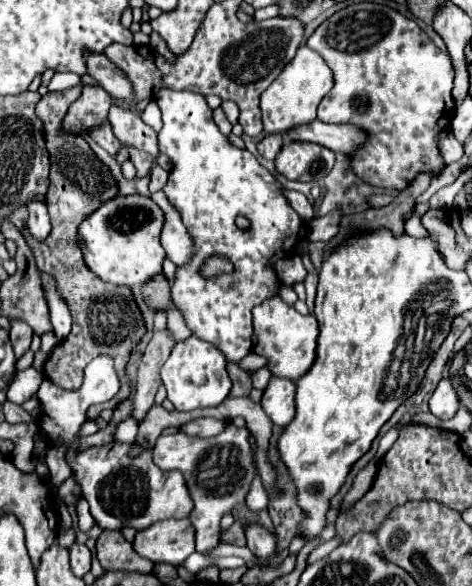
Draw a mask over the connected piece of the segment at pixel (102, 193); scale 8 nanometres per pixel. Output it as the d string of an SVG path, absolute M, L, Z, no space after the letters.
M82 86L64 92L48 92L36 104L36 114L44 124L44 140L50 154L50 186L48 186L46 200L48 200L48 212L52 220L52 232L44 240L36 240L28 232L28 228L22 228L22 234L34 252L40 272L54 276L58 292L64 298L72 316L72 332L64 342L60 342L54 348L54 352L50 354L44 366L44 374L56 386L62 386L66 390L76 390L82 386L84 368L90 360L94 360L100 354L108 354L116 360L116 372L120 376L122 388L110 402L88 408L88 418L98 418L102 410L114 409L114 406L118 406L122 400L130 396L132 384L126 376L126 364L134 346L146 334L146 324L134 300L132 288L102 282L94 272L90 272L80 250L80 240L78 240L80 224L92 212L96 212L100 204L118 196L118 184L112 172L108 170L106 164L98 160L98 156L88 146L88 142L82 136L68 134L62 130L62 120L68 112L68 106L80 96L80 92Z

